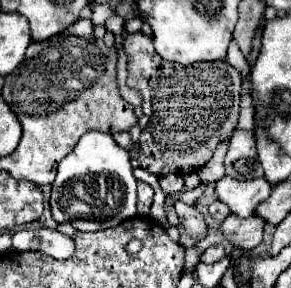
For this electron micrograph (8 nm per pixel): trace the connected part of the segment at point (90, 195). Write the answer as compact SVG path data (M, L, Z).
M87 132L75 150L57 166L57 178L51 190L51 214L55 222L69 222L75 230L97 232L113 228L135 216L137 180L133 176L131 156L111 134Z

